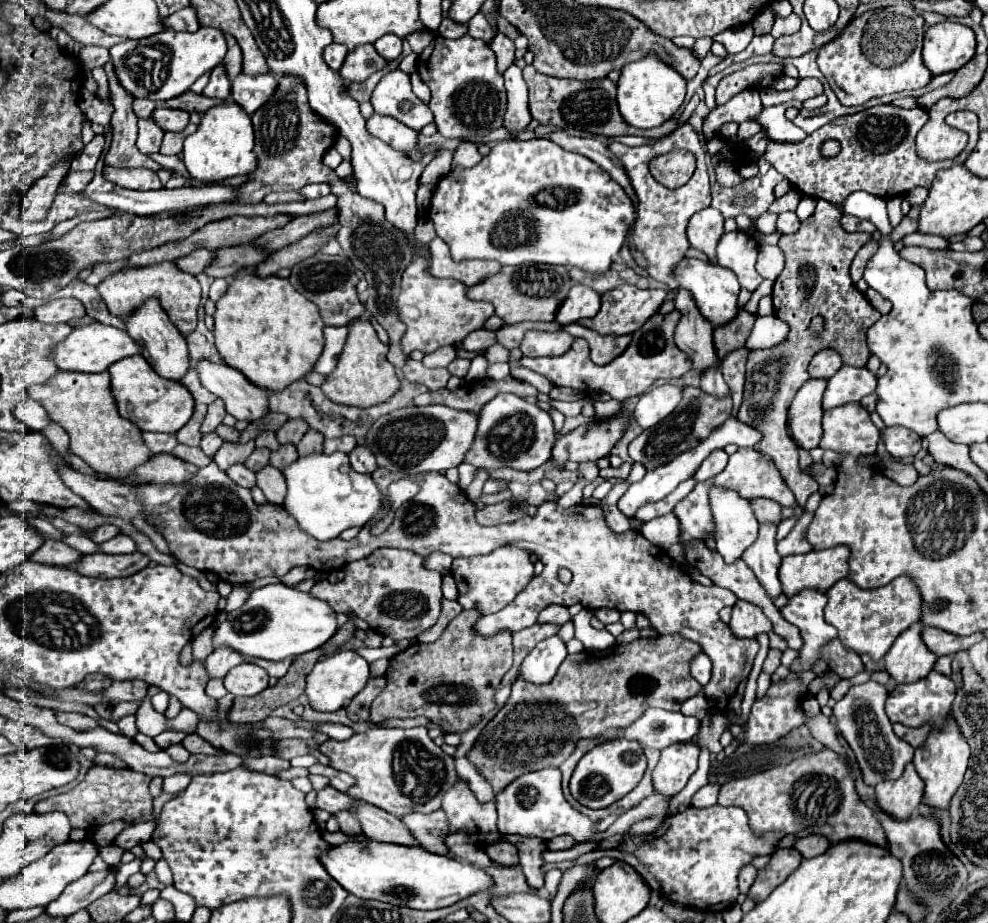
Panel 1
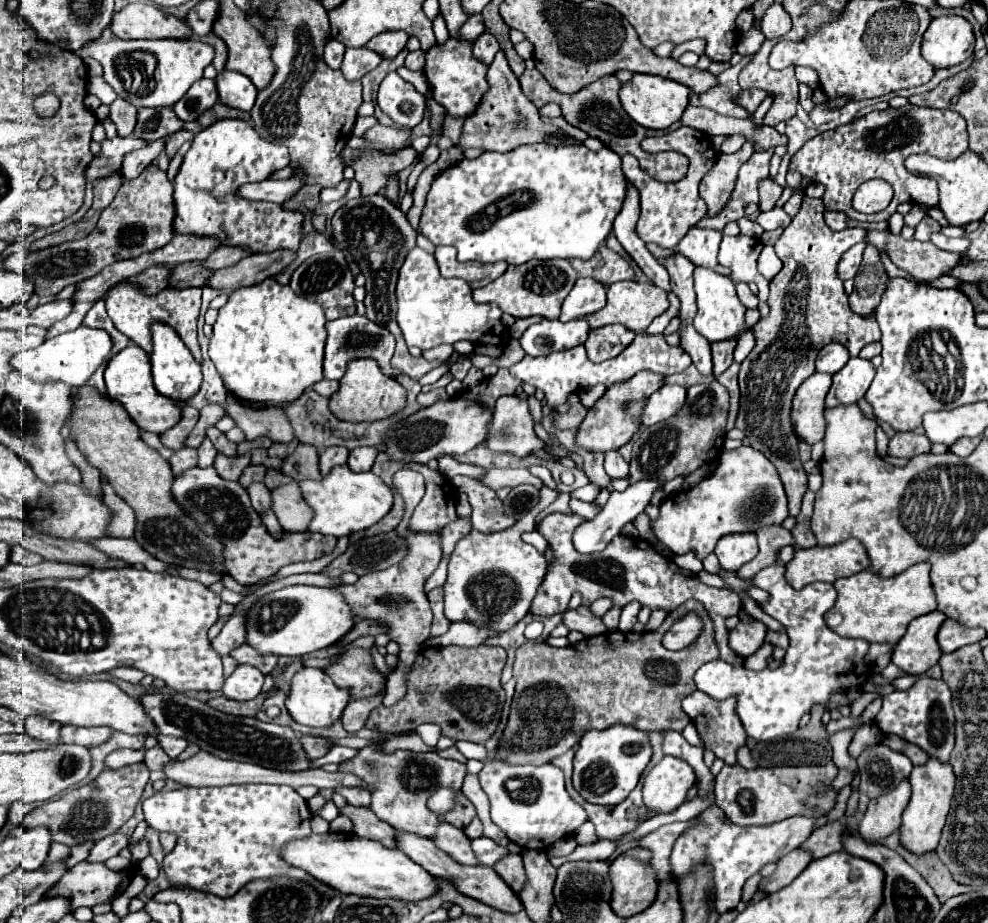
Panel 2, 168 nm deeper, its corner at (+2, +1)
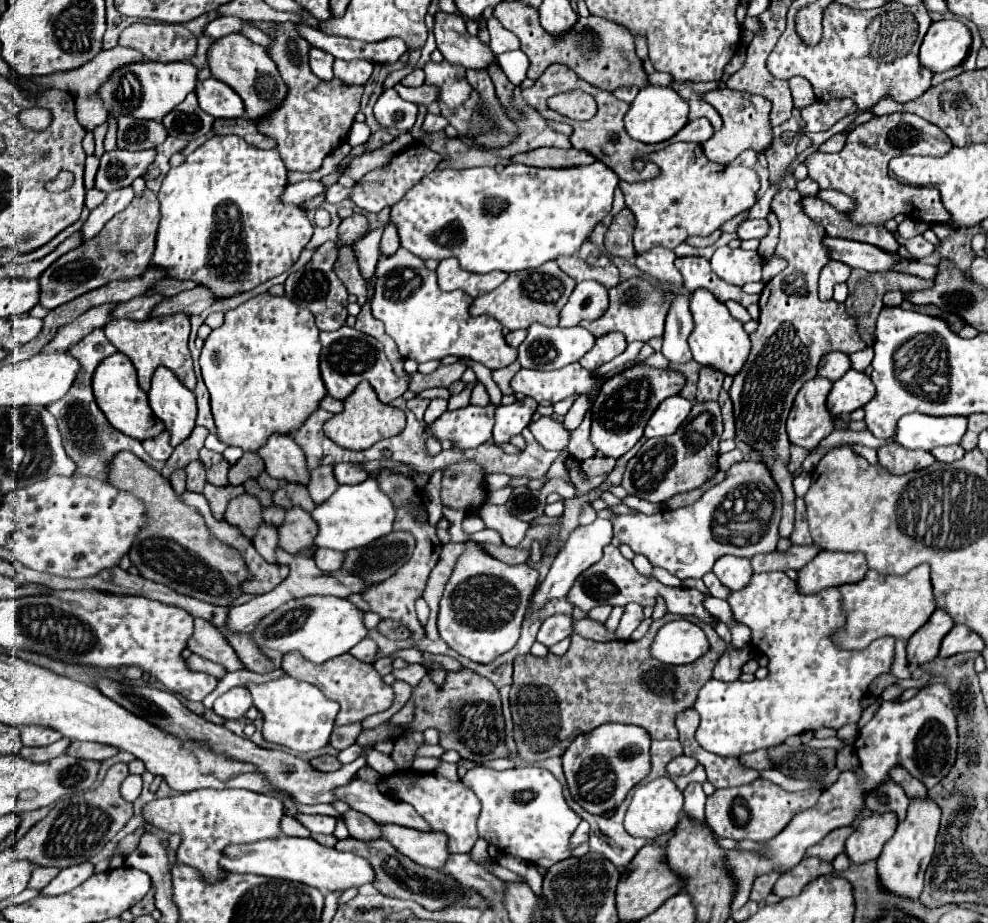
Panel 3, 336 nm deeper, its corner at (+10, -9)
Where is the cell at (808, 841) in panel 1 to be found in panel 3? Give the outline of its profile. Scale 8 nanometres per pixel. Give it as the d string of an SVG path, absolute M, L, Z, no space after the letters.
M840 827L832 833L828 833L818 845L812 845L806 851L806 855L818 857L818 859L824 859L824 861L832 861L836 855L844 853L844 843L852 835L852 831L854 831L854 827Z

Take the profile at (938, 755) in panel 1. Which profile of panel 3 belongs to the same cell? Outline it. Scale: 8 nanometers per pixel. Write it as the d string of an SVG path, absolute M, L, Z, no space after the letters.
M924 797L924 803L910 803L906 819L898 823L896 833L884 845L884 851L876 861L878 883L884 891L898 897L906 897L910 901L920 899L920 893L924 887L924 873L926 873L926 867L930 865L932 853L936 847L938 827L940 827L940 809L932 799Z

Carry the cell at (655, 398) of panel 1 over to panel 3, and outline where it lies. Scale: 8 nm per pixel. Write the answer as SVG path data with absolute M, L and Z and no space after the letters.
M680 395L664 399L660 403L660 407L654 411L654 415L650 417L650 421L644 429L644 437L672 435L676 431L676 427L680 427L680 423L688 417L692 405L694 405L692 401L688 401Z

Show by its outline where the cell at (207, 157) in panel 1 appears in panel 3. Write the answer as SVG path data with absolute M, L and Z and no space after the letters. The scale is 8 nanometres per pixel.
M238 135L210 137L202 147L190 153L180 167L170 169L162 181L158 191L162 217L152 265L164 267L170 279L192 279L196 285L210 289L216 299L250 291L288 271L312 237L312 223L302 207L284 205L280 201L286 189L286 173L278 151L258 149Z

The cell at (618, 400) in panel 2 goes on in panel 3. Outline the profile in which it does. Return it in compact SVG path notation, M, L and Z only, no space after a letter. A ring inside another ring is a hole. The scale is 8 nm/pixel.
M634 365L612 379L608 379L594 405L592 405L592 433L590 441L594 449L602 451L606 457L618 459L626 451L630 451L644 435L644 427L656 407L672 395L678 395L680 389L684 387L684 375L674 369L656 369L648 365ZM626 375L626 377L624 377Z

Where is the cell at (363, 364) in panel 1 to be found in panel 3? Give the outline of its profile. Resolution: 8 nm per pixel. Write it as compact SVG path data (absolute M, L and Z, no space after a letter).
M360 383L356 391L344 401L344 411L328 419L328 423L324 423L324 433L344 449L364 451L364 449L370 449L374 443L378 443L380 439L400 435L404 431L404 425L406 425L406 417L400 409L380 403L380 399L376 397L376 391L372 391L368 383Z

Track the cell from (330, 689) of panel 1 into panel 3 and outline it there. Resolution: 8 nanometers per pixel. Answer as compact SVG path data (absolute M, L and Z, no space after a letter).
M282 677L266 683L246 683L244 687L252 693L254 707L262 713L262 737L268 743L284 745L302 753L328 745L330 733L334 729L334 717L338 713L338 703L328 699L316 685L292 677Z

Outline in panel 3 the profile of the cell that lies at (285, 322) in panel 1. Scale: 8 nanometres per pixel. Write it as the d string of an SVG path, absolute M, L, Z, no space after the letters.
M266 293L226 313L224 325L210 333L200 353L200 369L210 391L216 435L224 445L240 447L242 451L258 451L274 433L296 433L300 425L320 407L320 401L326 397L326 387L318 367L318 333L314 315L308 309L294 305L288 297L270 297Z

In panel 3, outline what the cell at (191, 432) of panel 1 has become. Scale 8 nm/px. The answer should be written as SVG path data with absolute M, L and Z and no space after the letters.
M162 431L160 435L152 437L152 439L146 439L142 441L142 447L146 449L146 453L152 457L152 459L158 459L158 461L166 461L170 455L172 455L172 445L168 443L168 433Z

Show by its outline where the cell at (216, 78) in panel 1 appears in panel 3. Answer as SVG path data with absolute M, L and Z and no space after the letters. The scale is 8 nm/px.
M190 93L176 109L172 109L172 113L168 113L162 119L162 125L166 127L168 135L184 141L192 141L196 137L210 133L212 123L214 117L198 107L194 93Z

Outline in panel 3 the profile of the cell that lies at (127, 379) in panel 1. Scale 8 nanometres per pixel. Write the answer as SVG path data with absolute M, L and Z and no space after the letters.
M114 353L114 355L106 357L96 367L94 379L92 379L92 389L94 389L94 397L96 397L96 403L98 403L100 411L106 415L110 425L116 427L118 431L122 431L124 435L134 437L138 441L144 441L144 439L150 439L150 437L158 435L164 429L164 425L152 415L146 393L138 387L136 369L124 353Z

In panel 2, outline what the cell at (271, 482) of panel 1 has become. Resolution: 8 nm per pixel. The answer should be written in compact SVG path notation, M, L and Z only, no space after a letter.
M296 481L272 489L272 511L276 513L282 529L306 531L308 521L312 519L312 509L304 505Z

